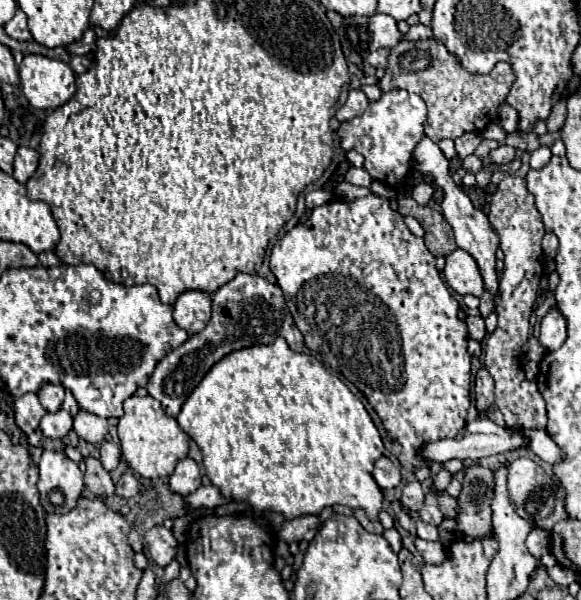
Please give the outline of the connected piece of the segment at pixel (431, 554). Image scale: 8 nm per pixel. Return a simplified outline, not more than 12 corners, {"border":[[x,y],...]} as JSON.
{"border":[[417,537],[425,563],[441,564],[447,552],[440,541]]}

